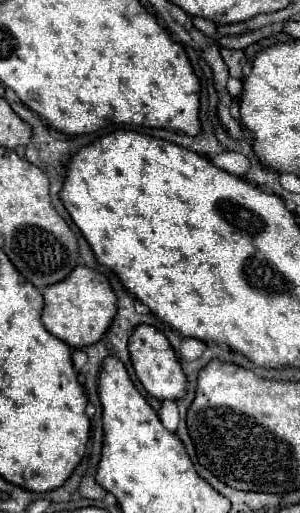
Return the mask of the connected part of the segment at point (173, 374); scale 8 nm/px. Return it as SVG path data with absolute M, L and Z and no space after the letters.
M140 324L134 328L134 332L130 334L130 342L128 342L128 352L130 352L130 360L134 366L134 372L140 380L140 384L144 386L144 390L160 400L176 400L184 396L184 388L186 388L186 378L182 372L180 362L176 360L176 354L168 342L168 338L154 326L148 324Z

